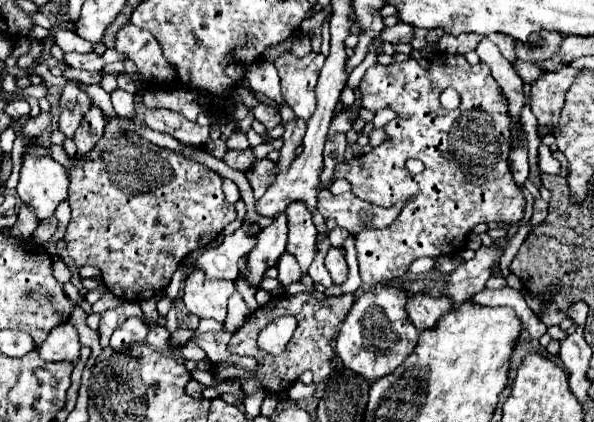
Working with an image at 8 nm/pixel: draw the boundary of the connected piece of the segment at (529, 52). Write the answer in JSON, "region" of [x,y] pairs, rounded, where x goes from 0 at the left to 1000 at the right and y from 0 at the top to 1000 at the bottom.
{"region":[[[906,76],[896,81],[892,95],[886,104],[869,100],[865,118],[869,118],[869,137],[886,142],[886,147],[912,147],[923,142],[936,128],[939,109],[946,100],[946,85],[936,76]]]}

